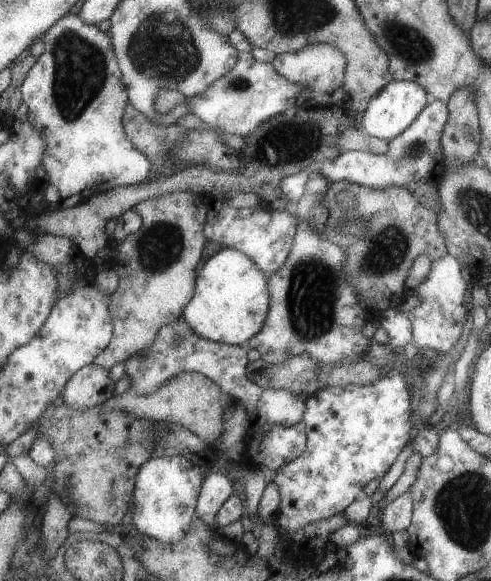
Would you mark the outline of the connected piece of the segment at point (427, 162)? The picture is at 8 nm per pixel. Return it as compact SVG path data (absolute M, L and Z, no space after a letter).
M429 99L427 106L394 139L388 141L386 152L381 155L362 151L344 151L334 158L326 157L316 163L318 174L328 183L346 181L381 191L388 187L400 187L408 190L413 183L436 184L443 176L446 166L443 160L440 137L446 126L449 112L443 101Z

